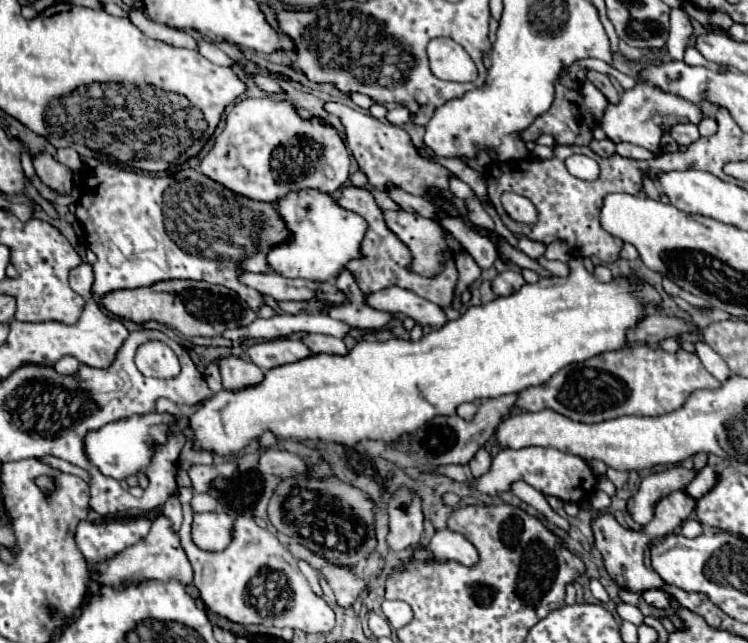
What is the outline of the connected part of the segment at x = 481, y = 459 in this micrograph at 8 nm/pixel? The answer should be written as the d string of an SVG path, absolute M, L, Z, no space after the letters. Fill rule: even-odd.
M479 448L479 452L469 462L469 468L471 468L473 476L485 474L489 470L489 466L491 466L491 454L485 448Z

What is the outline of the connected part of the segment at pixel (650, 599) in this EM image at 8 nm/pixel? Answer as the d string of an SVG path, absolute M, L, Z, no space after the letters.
M659 588L645 590L641 596L645 598L647 604L651 604L651 606L655 606L655 608L669 608L669 596L667 596L663 590L659 590Z

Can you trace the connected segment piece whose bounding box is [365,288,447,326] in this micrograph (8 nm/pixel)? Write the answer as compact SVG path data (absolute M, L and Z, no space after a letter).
M385 288L383 292L375 292L375 296L365 296L365 304L389 314L411 316L421 326L443 326L447 322L443 310L437 304L423 300L421 296L415 296L403 288Z

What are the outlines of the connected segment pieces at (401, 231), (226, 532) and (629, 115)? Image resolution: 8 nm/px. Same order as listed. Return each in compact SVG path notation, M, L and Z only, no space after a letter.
M383 210L383 216L387 228L391 228L391 232L411 250L411 272L419 272L421 276L435 276L435 272L443 268L443 252L453 254L445 238L447 232L437 228L435 220L411 216L403 210Z
M201 512L193 516L191 538L205 552L221 552L231 542L233 518L225 512Z
M637 82L635 88L623 92L619 104L609 104L605 108L601 128L605 130L607 138L611 138L615 144L631 142L635 146L657 152L663 130L669 130L673 124L679 124L679 122L699 124L701 118L703 118L703 114L697 108L697 104L691 104L689 100L683 100L671 92L659 90L647 82Z

